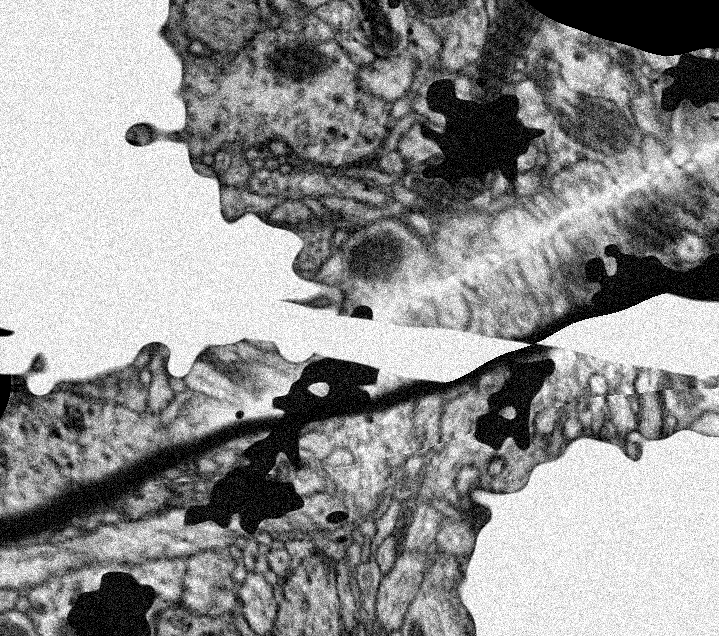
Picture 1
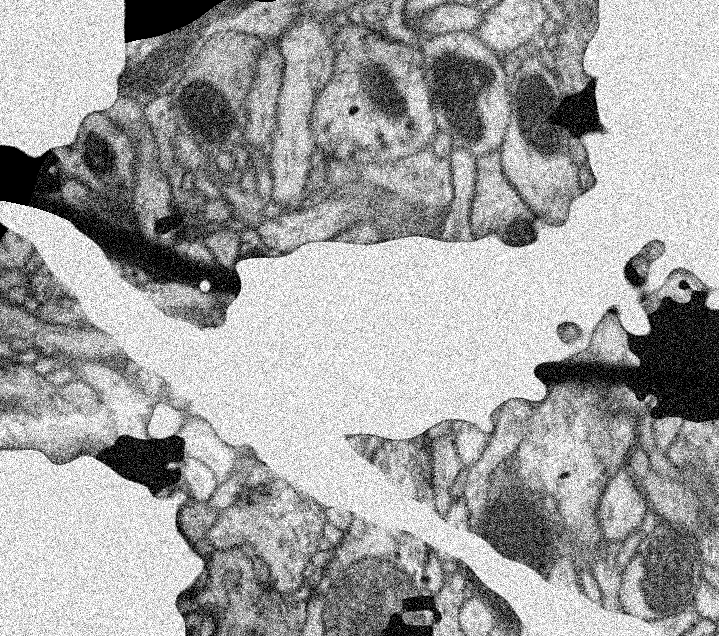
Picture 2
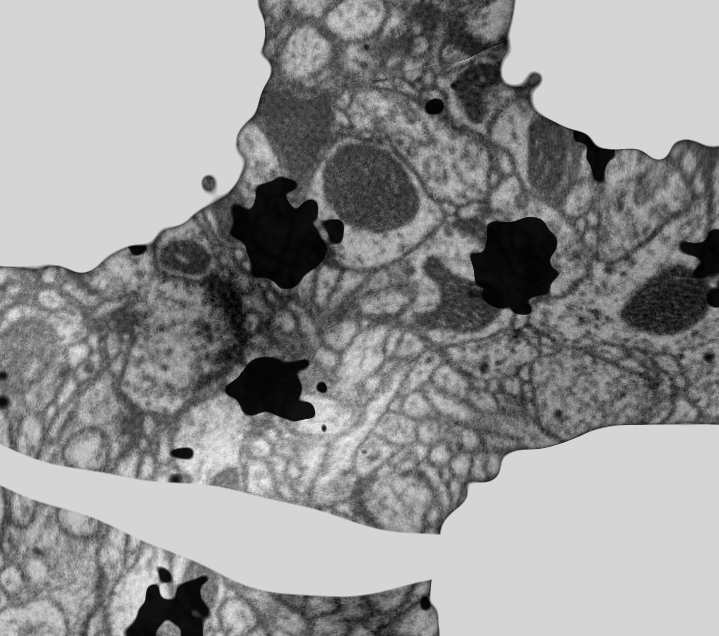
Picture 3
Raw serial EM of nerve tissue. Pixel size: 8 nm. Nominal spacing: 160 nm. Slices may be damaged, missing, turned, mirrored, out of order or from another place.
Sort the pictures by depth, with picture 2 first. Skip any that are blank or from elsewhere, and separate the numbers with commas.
2, 1, 3

